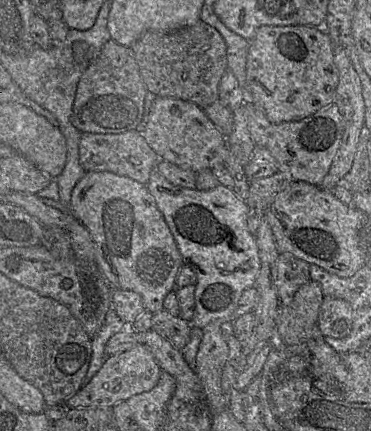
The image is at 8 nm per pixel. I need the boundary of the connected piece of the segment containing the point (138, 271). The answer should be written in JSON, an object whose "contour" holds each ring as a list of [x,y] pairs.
{"contour":[[[87,172],[72,191],[70,209],[90,232],[96,247],[97,265],[114,288],[141,295],[146,311],[156,313],[164,310],[165,298],[176,289],[177,276],[185,262],[147,186],[111,172]]]}

